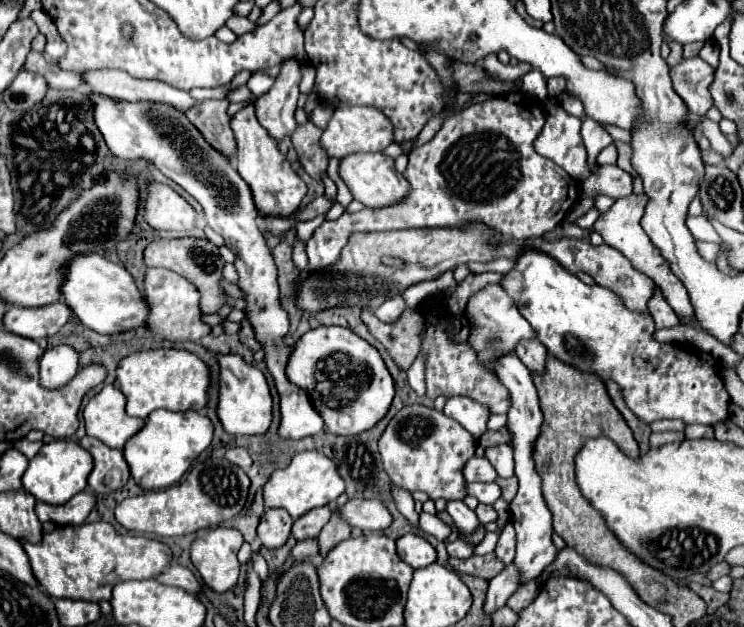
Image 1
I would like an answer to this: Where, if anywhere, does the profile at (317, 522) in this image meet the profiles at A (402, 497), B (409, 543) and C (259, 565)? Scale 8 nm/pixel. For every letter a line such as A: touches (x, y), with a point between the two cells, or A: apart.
A: apart
B: apart
C: apart

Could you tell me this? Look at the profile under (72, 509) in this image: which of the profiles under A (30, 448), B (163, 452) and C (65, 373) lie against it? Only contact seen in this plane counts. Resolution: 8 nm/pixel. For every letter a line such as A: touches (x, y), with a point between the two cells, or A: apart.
A: apart
B: apart
C: apart

